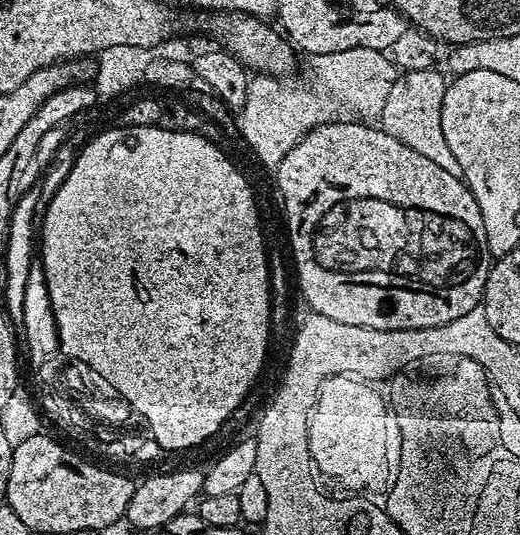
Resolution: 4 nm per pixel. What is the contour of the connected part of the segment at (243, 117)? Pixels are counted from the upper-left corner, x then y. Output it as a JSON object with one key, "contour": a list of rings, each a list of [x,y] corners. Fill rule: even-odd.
{"contour":[[[349,48],[348,51],[314,54],[307,62],[301,78],[296,77],[294,80],[267,75],[250,77],[245,104],[237,116],[237,130],[239,126],[252,152],[263,165],[271,166],[270,168],[277,168],[289,149],[314,127],[331,122],[380,117],[391,86],[399,75],[398,67],[384,51],[371,48]]]}

